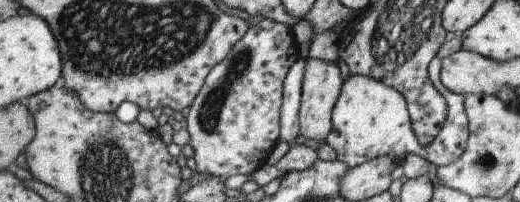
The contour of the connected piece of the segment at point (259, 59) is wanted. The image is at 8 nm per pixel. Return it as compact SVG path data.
M264 19L250 26L224 59L207 73L204 84L192 100L190 110L183 121L183 127L190 135L189 145L193 150L195 172L223 181L232 175L254 173L266 163L277 143L276 138L280 130L278 116L284 78L290 66L299 58L299 54L298 42L290 28Z

